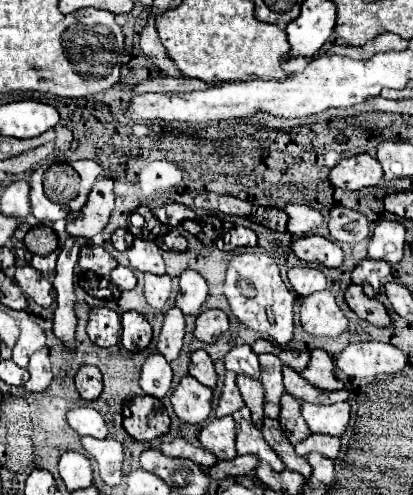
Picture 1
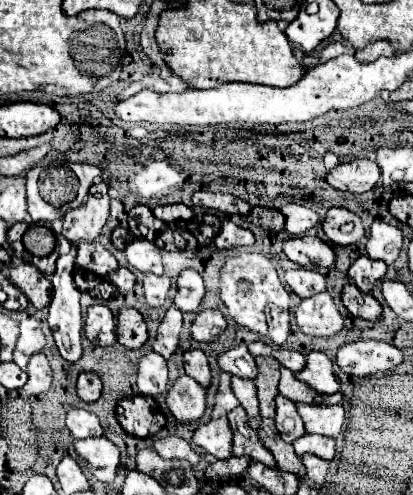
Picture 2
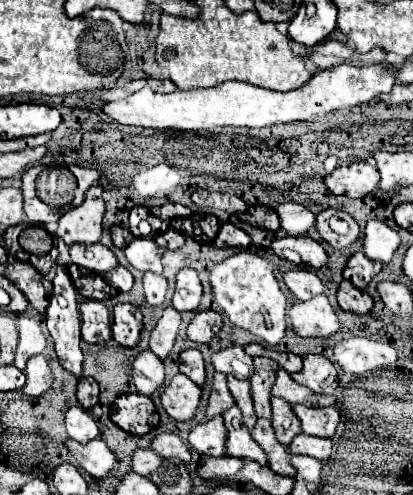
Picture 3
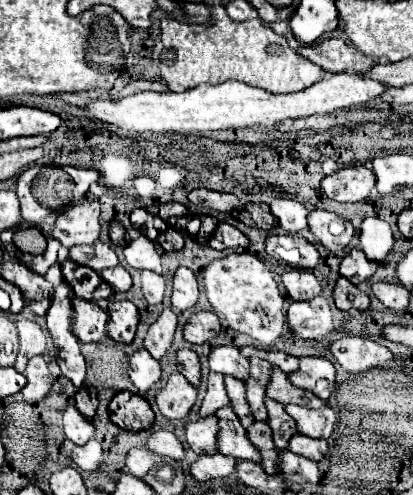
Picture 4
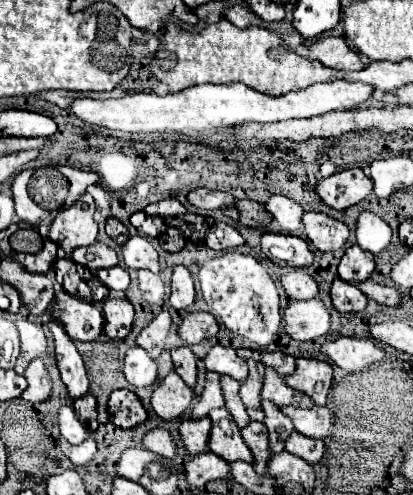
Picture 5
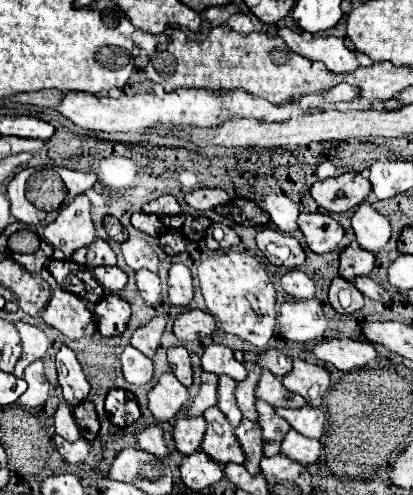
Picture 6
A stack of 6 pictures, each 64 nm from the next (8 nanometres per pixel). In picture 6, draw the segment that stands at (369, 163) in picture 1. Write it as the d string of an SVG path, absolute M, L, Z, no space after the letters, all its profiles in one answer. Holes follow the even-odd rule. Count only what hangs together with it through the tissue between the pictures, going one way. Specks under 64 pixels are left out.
M356 172L316 182L310 188L316 204L328 212L348 212L358 208L370 194L370 182Z

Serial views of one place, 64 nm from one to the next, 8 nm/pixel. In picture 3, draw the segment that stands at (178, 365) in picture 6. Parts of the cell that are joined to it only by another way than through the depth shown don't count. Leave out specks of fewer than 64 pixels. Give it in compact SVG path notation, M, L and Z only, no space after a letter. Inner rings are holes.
M182 350L180 352L180 372L186 374L194 384L202 386L206 378L202 354L198 350Z

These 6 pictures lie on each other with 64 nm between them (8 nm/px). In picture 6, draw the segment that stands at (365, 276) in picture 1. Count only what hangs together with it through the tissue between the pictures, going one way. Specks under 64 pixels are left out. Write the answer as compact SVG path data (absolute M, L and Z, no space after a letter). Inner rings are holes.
M350 242L340 252L340 274L346 280L354 280L356 276L368 276L374 268L374 254L360 248L360 244Z

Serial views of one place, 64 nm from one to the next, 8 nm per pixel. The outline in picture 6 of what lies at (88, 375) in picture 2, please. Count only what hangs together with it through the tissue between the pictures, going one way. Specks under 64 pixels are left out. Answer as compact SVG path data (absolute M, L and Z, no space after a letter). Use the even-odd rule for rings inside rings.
M86 400L84 404L78 404L78 406L72 410L72 414L74 414L74 418L76 418L76 424L80 426L82 438L88 440L88 442L92 442L92 440L98 436L98 430L100 430L94 404Z

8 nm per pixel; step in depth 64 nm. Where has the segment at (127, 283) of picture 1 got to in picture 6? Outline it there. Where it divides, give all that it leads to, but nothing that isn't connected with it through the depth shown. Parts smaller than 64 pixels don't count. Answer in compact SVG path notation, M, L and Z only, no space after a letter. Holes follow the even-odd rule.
M98 266L94 270L94 278L98 280L98 284L104 288L124 288L126 286L126 272L122 272L118 266Z

